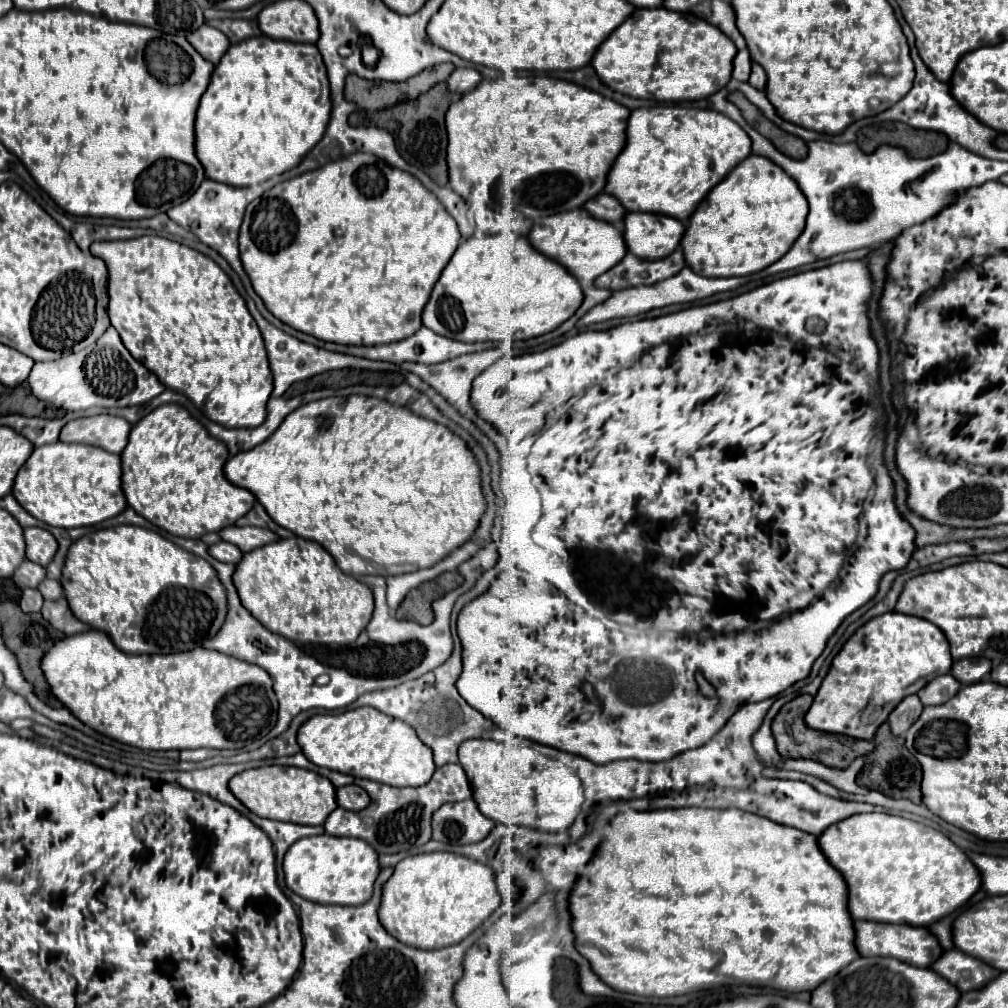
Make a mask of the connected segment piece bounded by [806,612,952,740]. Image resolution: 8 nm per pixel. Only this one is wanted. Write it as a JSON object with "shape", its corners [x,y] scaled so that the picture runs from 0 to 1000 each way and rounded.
{"shape":[[[879,607],[875,611],[869,611],[861,615],[857,621],[853,621],[843,635],[835,641],[835,645],[829,649],[829,655],[825,655],[825,661],[815,675],[815,681],[812,688],[808,690],[808,696],[800,708],[800,718],[813,726],[825,726],[825,728],[837,728],[845,732],[867,732],[867,726],[871,720],[881,712],[885,702],[903,688],[903,681],[913,677],[915,673],[925,673],[931,669],[938,669],[944,661],[942,651],[942,639],[938,637],[938,631],[931,621],[925,617],[919,617],[911,611],[901,611],[893,607]]]}

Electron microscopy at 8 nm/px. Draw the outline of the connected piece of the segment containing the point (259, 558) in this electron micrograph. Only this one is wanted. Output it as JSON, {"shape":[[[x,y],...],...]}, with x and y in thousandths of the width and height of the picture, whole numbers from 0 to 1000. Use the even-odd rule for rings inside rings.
{"shape":[[[296,532],[242,550],[230,573],[248,609],[266,625],[296,639],[347,639],[371,607],[369,585],[343,571],[317,540]]]}

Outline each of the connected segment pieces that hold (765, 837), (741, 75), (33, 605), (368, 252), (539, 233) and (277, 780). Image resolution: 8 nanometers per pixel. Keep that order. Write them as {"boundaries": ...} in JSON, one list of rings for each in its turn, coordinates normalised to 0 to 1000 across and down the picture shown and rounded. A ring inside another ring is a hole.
{"boundaries":[[[[673,802],[673,804],[645,804],[645,806],[631,806],[631,804],[619,804],[617,808],[613,808],[607,815],[605,825],[599,829],[599,833],[595,835],[589,851],[577,861],[573,877],[569,881],[569,885],[565,887],[565,905],[567,905],[567,923],[571,927],[571,940],[585,952],[587,962],[609,982],[613,984],[623,984],[623,986],[633,986],[633,988],[651,988],[651,990],[669,990],[669,988],[679,988],[679,986],[687,986],[687,984],[696,984],[696,982],[704,982],[704,980],[714,980],[714,978],[754,978],[754,980],[766,980],[766,982],[776,982],[776,984],[784,984],[784,986],[792,986],[792,984],[806,984],[810,982],[815,974],[819,974],[819,970],[825,970],[827,966],[831,966],[831,962],[835,962],[835,958],[841,958],[843,954],[847,954],[847,950],[853,950],[853,946],[849,944],[847,938],[847,915],[843,911],[841,905],[841,879],[835,871],[835,867],[831,867],[831,863],[827,863],[827,859],[819,853],[819,849],[815,847],[813,839],[812,839],[812,831],[808,827],[800,827],[770,815],[764,815],[762,812],[744,808],[744,806],[734,806],[730,802],[724,804],[700,804],[700,802]]],[[[734,50],[728,58],[728,71],[726,71],[726,77],[728,79],[734,79],[734,81],[740,81],[742,75],[744,75],[744,54],[742,50]]],[[[26,583],[26,585],[22,587],[20,601],[22,601],[24,607],[40,607],[42,597],[44,597],[44,593],[42,593],[42,589],[40,589],[36,583]]],[[[353,151],[347,155],[339,155],[335,159],[329,159],[319,167],[302,171],[290,179],[282,179],[282,181],[274,183],[272,187],[268,187],[266,190],[262,190],[252,200],[248,200],[244,206],[244,212],[242,212],[240,226],[238,226],[238,256],[240,256],[242,268],[246,270],[248,278],[250,278],[254,292],[262,298],[264,306],[274,315],[278,315],[282,321],[286,321],[298,329],[310,331],[317,337],[335,339],[335,341],[367,343],[367,341],[385,341],[385,339],[393,339],[397,335],[405,335],[405,331],[411,331],[419,323],[417,312],[427,296],[427,290],[429,290],[433,278],[437,276],[437,270],[440,268],[440,264],[452,250],[454,240],[456,240],[456,230],[454,230],[452,218],[442,210],[442,206],[437,202],[437,198],[425,187],[419,185],[419,181],[413,175],[409,175],[403,169],[383,163],[381,159],[373,157],[371,153]]],[[[579,206],[563,208],[558,212],[548,212],[542,216],[532,216],[524,236],[532,248],[538,248],[538,252],[562,264],[563,270],[569,272],[575,280],[579,278],[585,280],[593,276],[607,264],[611,264],[623,250],[617,230],[605,220],[585,216],[585,212],[581,212]]],[[[262,760],[238,766],[228,774],[228,784],[252,808],[292,817],[321,817],[335,800],[333,782],[325,772],[294,760]]]]}

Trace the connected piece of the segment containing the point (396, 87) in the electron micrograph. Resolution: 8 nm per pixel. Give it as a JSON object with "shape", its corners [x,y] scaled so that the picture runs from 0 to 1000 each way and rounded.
{"shape":[[[433,63],[413,73],[403,81],[379,81],[379,79],[361,79],[353,73],[343,77],[341,95],[347,101],[353,101],[363,111],[373,111],[385,105],[395,103],[397,99],[415,97],[419,91],[429,87],[431,83],[442,79],[448,73],[448,63]]]}

